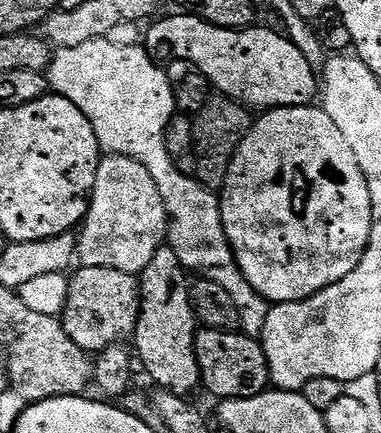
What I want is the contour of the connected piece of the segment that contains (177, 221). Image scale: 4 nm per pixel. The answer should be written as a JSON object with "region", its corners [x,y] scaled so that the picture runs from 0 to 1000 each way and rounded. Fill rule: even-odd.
{"region":[[[152,118],[134,129],[131,157],[118,162],[129,203],[144,217],[178,229],[241,284],[241,303],[252,303],[260,346],[270,356],[325,358],[378,376],[388,386],[399,413],[409,413],[409,432],[420,432],[420,460],[430,460],[436,492],[446,499],[441,566],[462,580],[478,619],[491,626],[512,621],[538,647],[577,654],[598,681],[609,681],[609,700],[619,700],[619,718],[630,718],[630,760],[648,774],[685,771],[709,704],[651,654],[614,603],[614,584],[588,533],[583,513],[583,476],[575,457],[549,436],[538,436],[501,402],[478,397],[451,376],[436,337],[436,296],[462,268],[457,238],[457,199],[446,192],[438,162],[381,118],[286,118],[289,122],[226,122],[236,118]]]}

